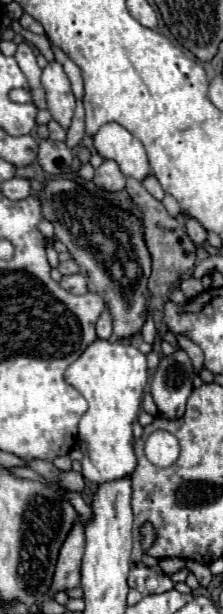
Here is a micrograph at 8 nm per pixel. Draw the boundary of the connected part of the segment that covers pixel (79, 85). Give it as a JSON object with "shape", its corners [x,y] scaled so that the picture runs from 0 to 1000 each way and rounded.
{"shape":[[[233,75],[247,98],[278,104],[296,122],[305,124],[323,150],[332,150],[332,156],[341,160],[368,160],[368,153],[377,153],[377,138],[372,138],[372,127],[359,117],[359,112],[305,91],[269,81],[269,78]]]}

